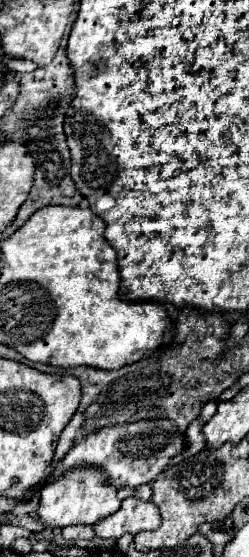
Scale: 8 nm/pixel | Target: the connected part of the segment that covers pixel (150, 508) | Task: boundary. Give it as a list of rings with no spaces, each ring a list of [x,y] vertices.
[[[128,496],[122,500],[122,506],[112,516],[94,524],[98,538],[120,538],[126,532],[138,534],[142,530],[160,528],[160,512],[152,500],[142,500],[138,496]]]

